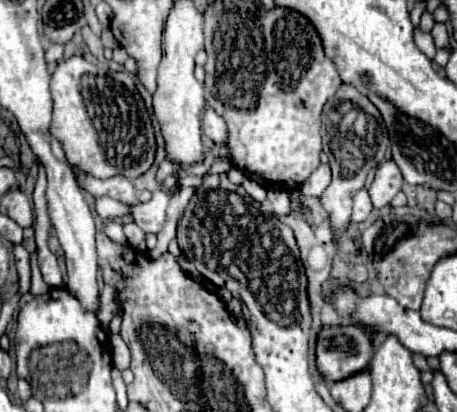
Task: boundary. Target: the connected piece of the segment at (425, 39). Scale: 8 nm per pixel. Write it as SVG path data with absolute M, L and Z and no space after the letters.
M414 29L414 39L416 39L418 49L420 49L428 59L432 59L432 57L436 55L436 47L434 47L434 41L432 41L430 33L422 33L422 29Z

